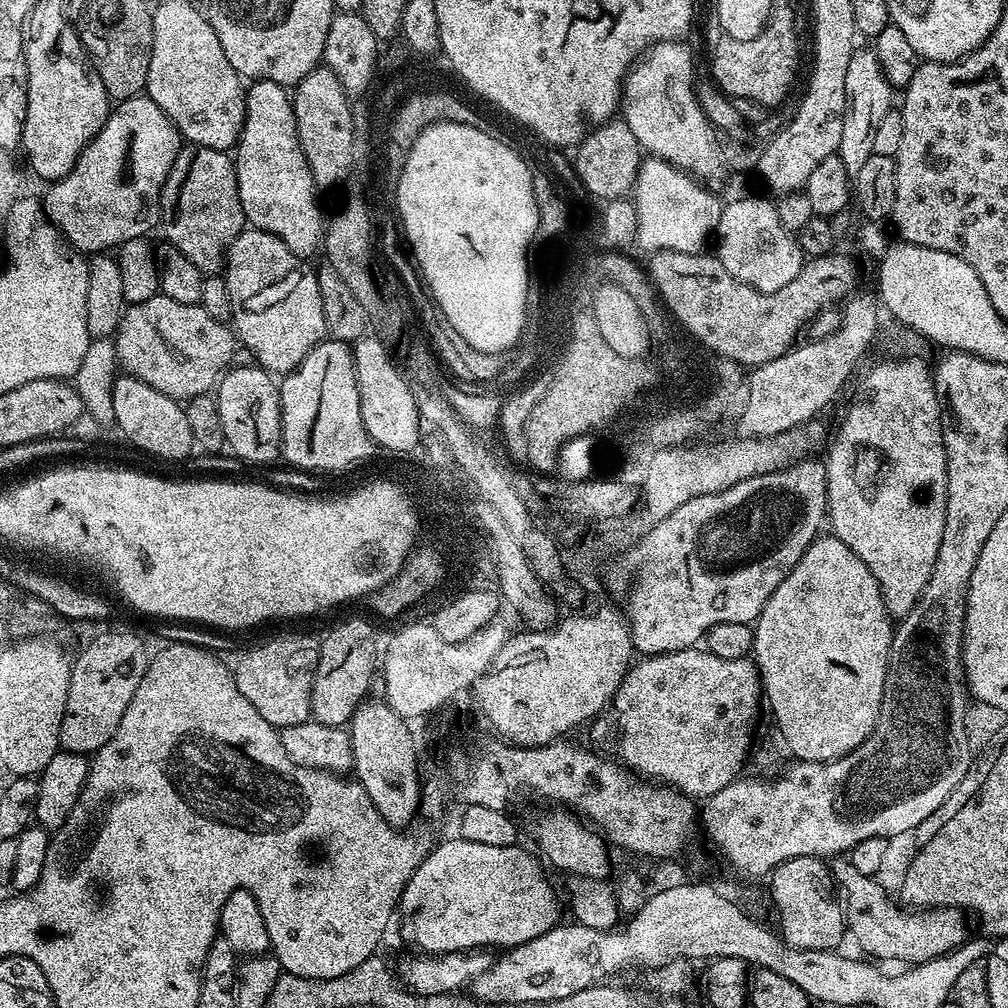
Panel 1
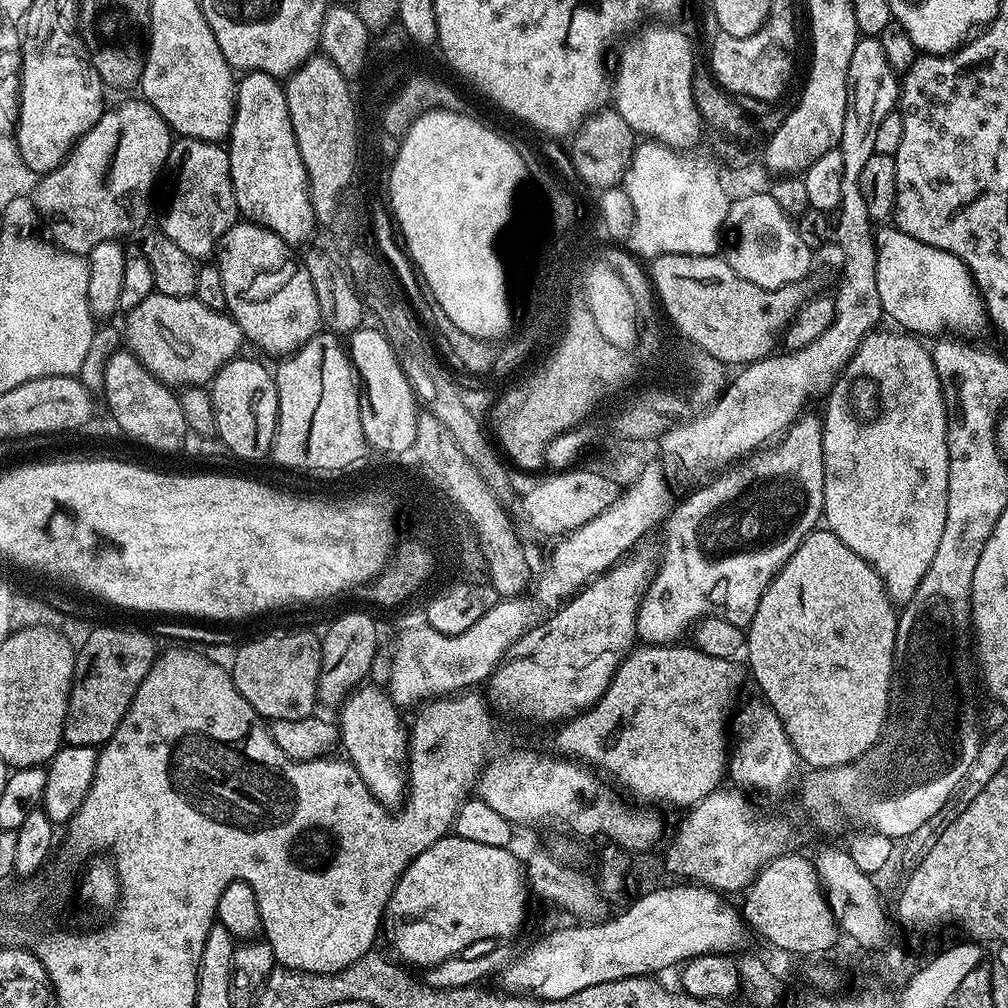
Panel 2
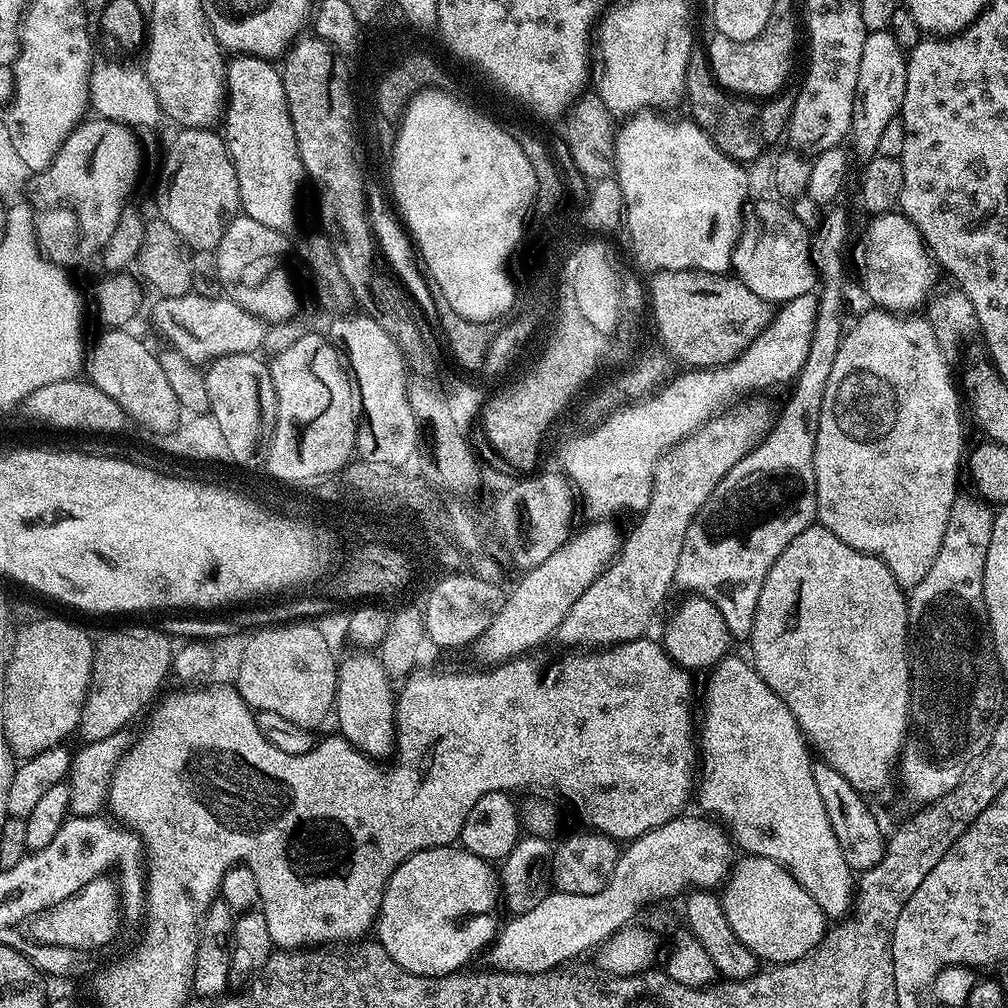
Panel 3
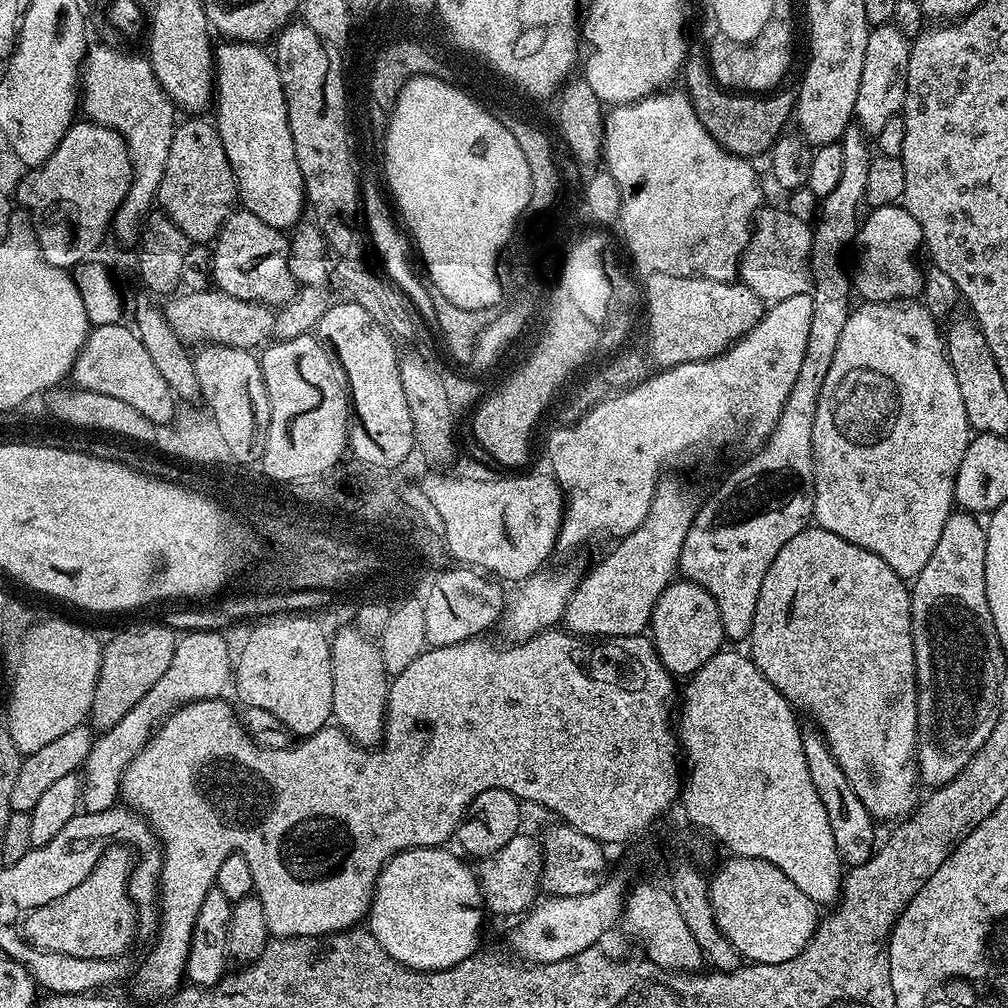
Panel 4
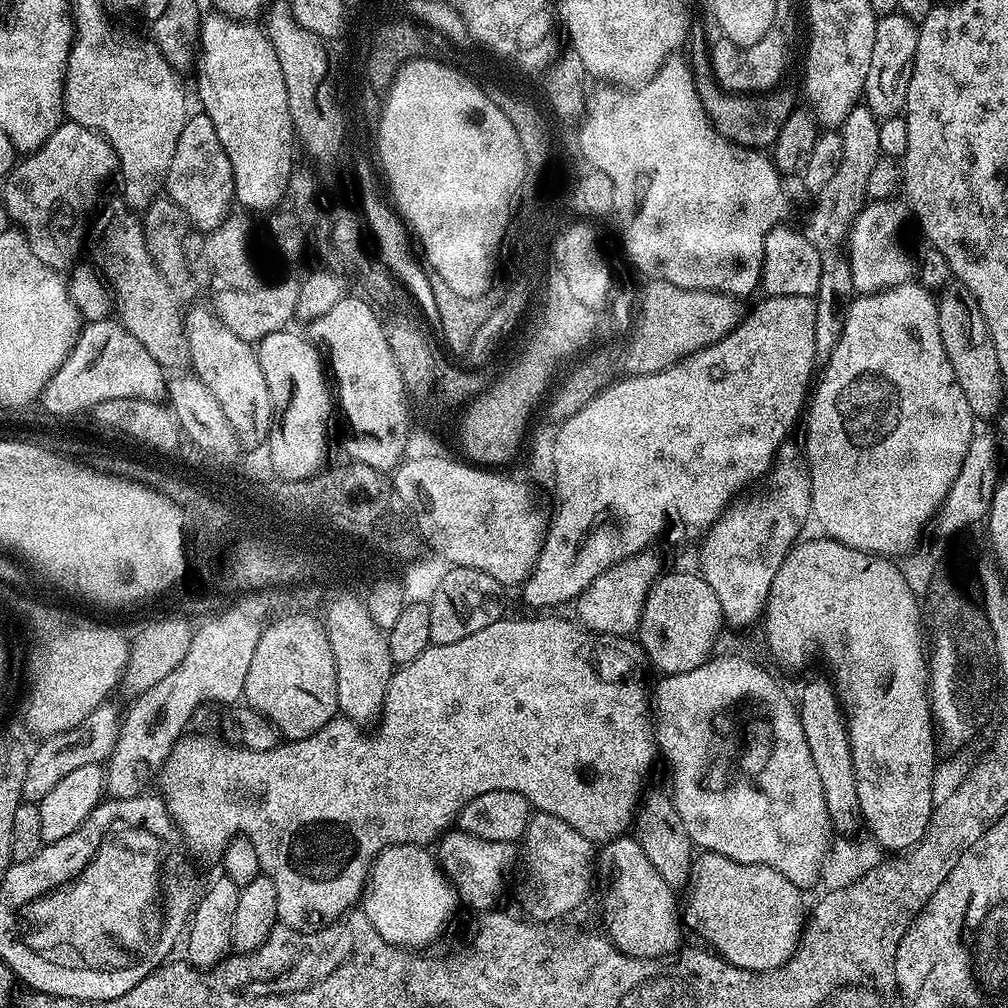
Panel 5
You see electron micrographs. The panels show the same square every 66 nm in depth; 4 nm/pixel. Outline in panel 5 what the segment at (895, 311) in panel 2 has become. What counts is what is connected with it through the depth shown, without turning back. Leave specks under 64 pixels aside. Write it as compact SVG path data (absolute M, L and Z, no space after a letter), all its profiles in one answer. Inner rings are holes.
M903 199L873 200L865 203L852 223L852 230L846 241L846 255L852 265L852 287L857 293L871 294L885 292L899 284L907 284L913 279L914 264L900 249L900 231L904 219L909 219L910 209Z

